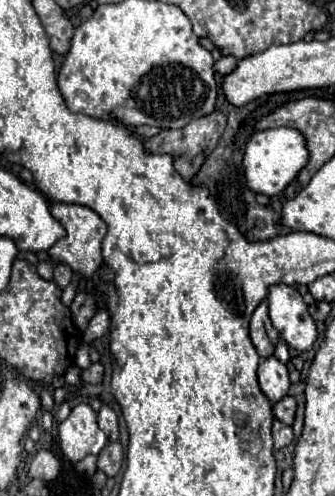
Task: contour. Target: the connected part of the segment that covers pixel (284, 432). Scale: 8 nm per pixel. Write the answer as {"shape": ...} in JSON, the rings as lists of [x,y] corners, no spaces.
{"shape":[[[273,421],[273,445],[275,449],[281,449],[293,441],[293,429],[281,421]]]}

